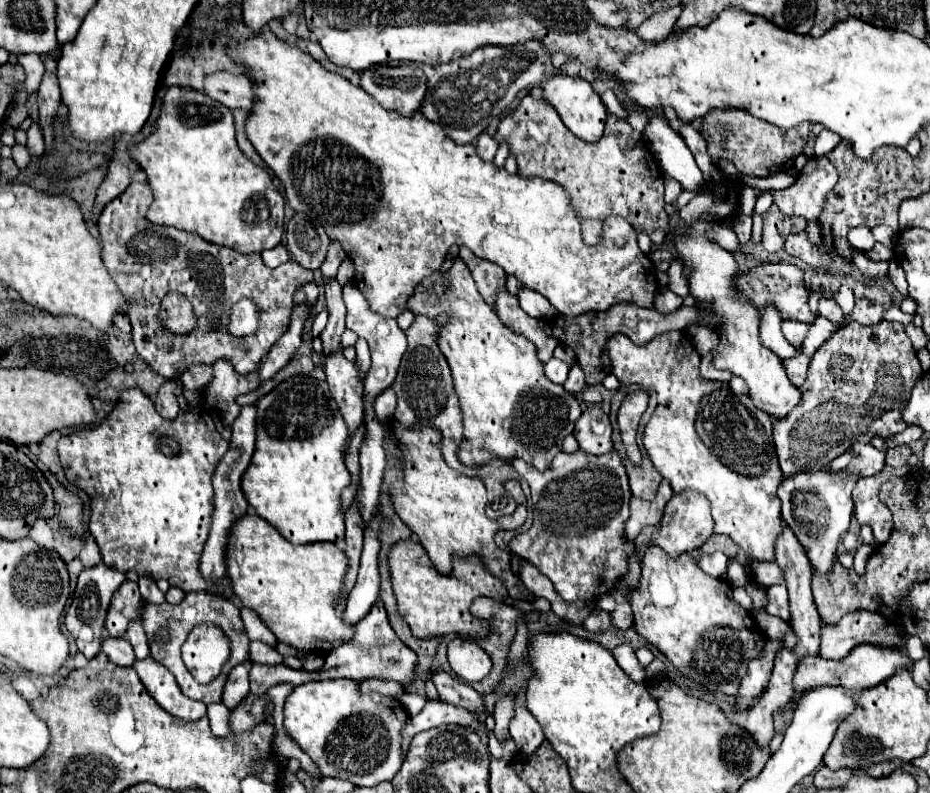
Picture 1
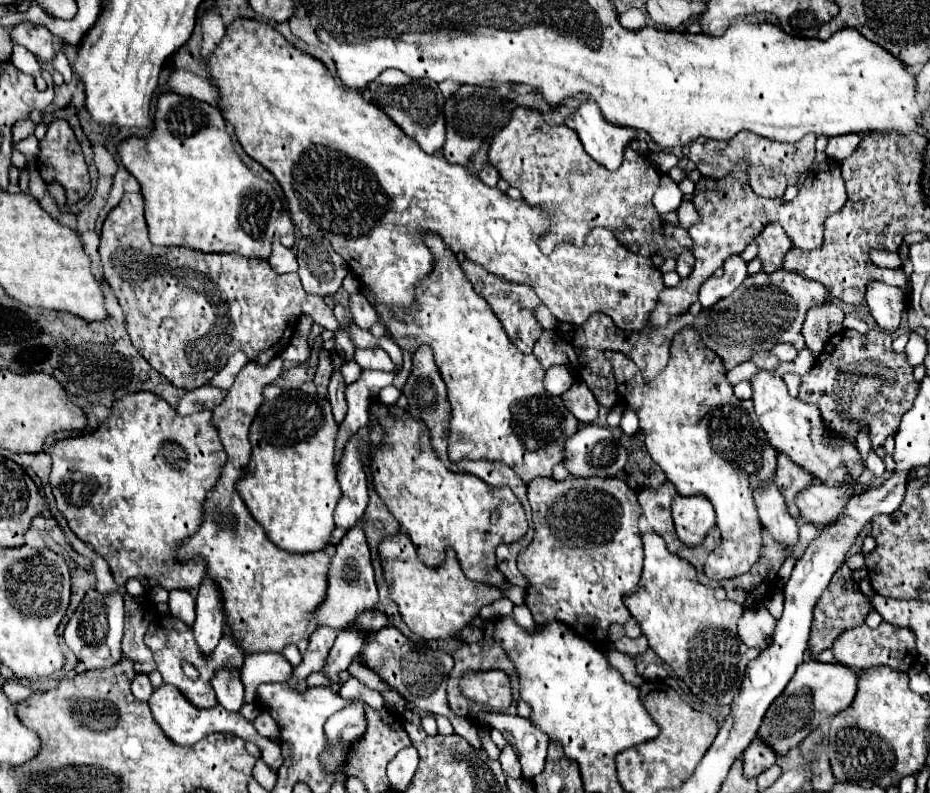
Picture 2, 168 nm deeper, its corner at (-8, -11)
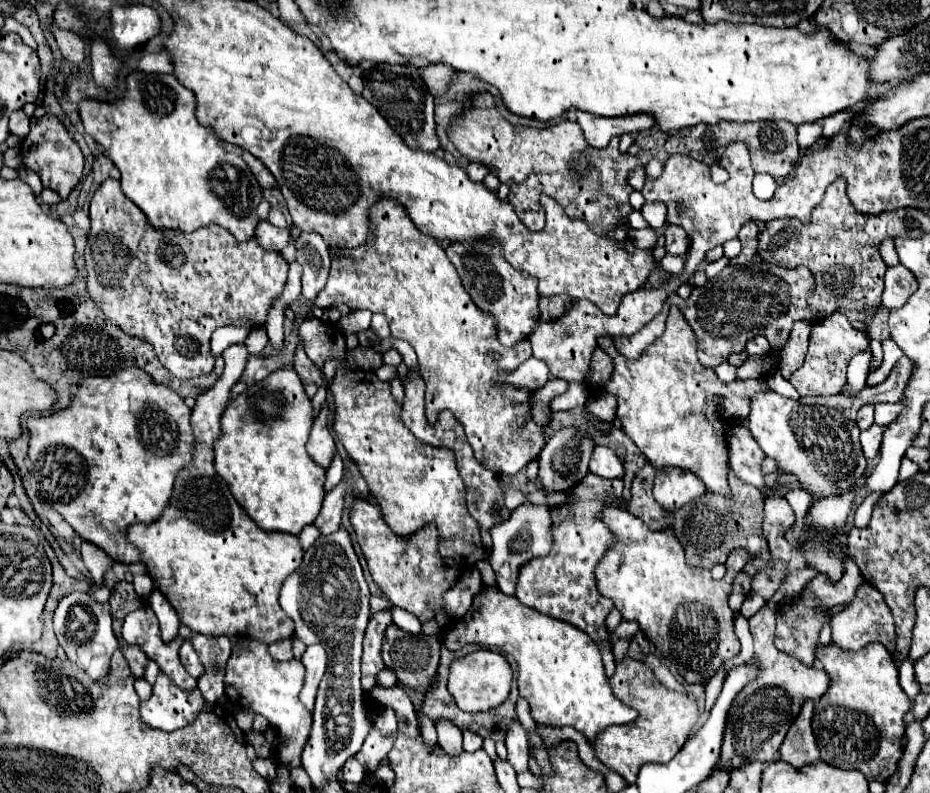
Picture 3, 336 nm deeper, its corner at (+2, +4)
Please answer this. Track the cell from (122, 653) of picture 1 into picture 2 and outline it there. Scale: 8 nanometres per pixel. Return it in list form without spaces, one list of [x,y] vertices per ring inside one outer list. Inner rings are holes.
[[[137,674],[135,680],[133,680],[133,684],[131,684],[131,690],[133,690],[133,696],[135,696],[137,700],[147,702],[149,696],[151,696],[151,692],[153,692],[153,686],[151,686],[151,682],[149,682],[147,676]]]

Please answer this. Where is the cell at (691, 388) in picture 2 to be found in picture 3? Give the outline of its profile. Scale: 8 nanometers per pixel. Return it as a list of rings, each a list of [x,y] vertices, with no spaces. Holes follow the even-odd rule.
[[[677,307],[669,311],[665,333],[647,347],[637,361],[625,359],[613,347],[611,337],[599,337],[597,341],[615,363],[613,377],[605,389],[617,397],[617,417],[621,419],[623,431],[633,439],[649,463],[655,469],[691,469],[705,483],[709,493],[731,497],[727,483],[727,431],[733,421],[747,419],[749,397],[759,387],[765,387],[765,383],[755,379],[723,383],[713,369],[703,367],[697,359],[695,333]]]

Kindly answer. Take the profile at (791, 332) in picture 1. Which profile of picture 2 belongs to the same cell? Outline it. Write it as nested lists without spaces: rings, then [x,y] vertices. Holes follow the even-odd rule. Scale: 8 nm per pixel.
[[[777,344],[773,350],[771,350],[773,356],[777,356],[781,362],[789,362],[791,358],[797,356],[797,350],[791,346],[791,344]]]

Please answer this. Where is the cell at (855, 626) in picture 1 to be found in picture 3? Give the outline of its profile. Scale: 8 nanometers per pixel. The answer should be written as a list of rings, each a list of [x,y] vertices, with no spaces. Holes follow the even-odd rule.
[[[869,583],[861,585],[861,589],[857,591],[857,597],[849,603],[849,607],[835,613],[835,617],[831,619],[831,631],[833,631],[833,643],[839,645],[841,649],[857,651],[857,649],[877,641],[877,643],[883,643],[889,653],[895,651],[893,613],[889,609],[889,605],[885,605],[885,599],[881,597],[881,593],[877,589],[873,589],[873,585],[869,585]]]

